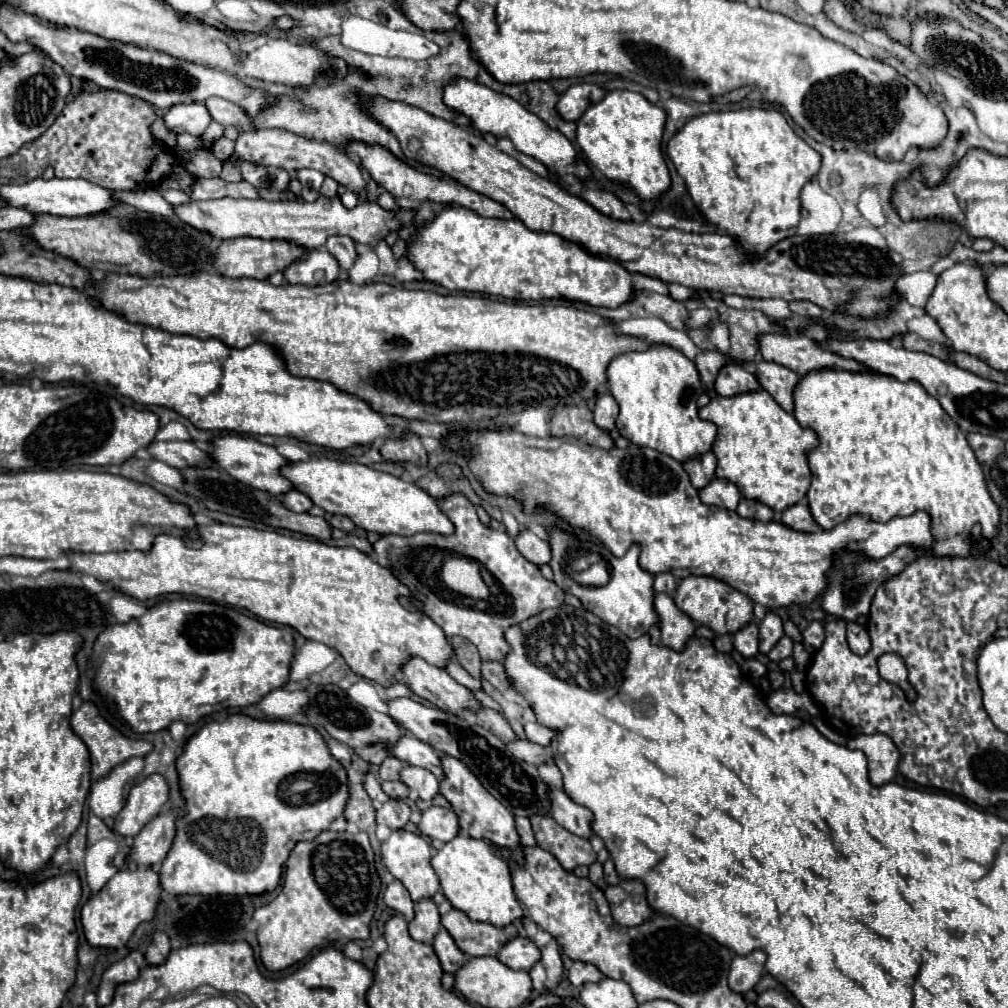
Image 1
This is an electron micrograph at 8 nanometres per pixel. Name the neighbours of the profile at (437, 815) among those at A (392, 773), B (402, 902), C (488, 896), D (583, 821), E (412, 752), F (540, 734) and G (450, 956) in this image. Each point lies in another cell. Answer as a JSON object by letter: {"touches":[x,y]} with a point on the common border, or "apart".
{"A":"apart","B":"apart","C":{"touches":[445,843]},"D":"apart","E":"apart","F":"apart","G":"apart"}

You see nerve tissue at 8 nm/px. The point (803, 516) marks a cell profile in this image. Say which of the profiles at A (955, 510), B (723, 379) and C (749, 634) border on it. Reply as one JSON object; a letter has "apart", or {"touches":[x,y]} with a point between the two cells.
{"A":{"touches":[813,515]},"B":"apart","C":"apart"}

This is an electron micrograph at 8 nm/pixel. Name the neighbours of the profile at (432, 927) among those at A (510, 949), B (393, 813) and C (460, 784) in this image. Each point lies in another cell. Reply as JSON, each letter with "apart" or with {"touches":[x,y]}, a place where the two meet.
{"A":"apart","B":"apart","C":"apart"}

